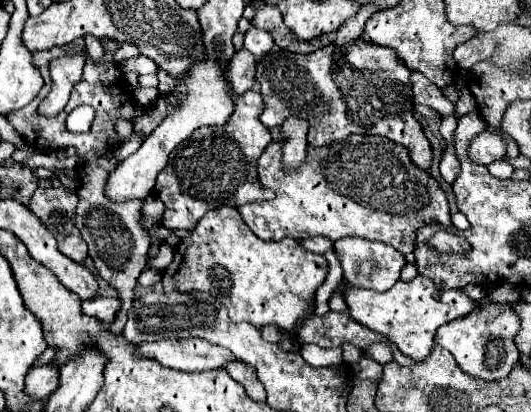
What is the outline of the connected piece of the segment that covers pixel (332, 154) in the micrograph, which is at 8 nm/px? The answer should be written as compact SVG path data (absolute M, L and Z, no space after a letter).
M355 134L355 136L347 136L347 140L337 140L337 148L333 148L333 146L311 148L311 146L309 146L309 148L307 148L307 160L305 160L295 172L291 172L291 174L287 174L285 168L283 168L283 142L271 142L271 144L265 148L263 156L259 158L259 180L261 180L267 188L271 188L271 190L275 192L275 200L271 200L271 202L245 204L245 206L239 208L239 212L241 212L243 220L245 220L245 224L247 224L247 226L253 230L253 234L259 236L261 240L275 240L275 242L279 242L279 240L283 240L283 238L289 236L289 238L295 238L295 240L301 242L301 240L307 240L307 238L313 238L313 236L325 236L325 238L329 238L331 242L337 242L337 240L347 238L347 236L359 236L359 238L365 238L365 240L379 240L379 242L391 244L391 246L395 246L401 254L409 254L409 252L413 252L413 248L415 248L415 232L419 230L419 222L421 222L421 226L423 226L423 224L429 224L429 222L435 222L435 220L437 220L437 222L443 224L443 226L451 226L449 202L447 202L447 196L445 196L445 192L441 190L439 182L437 182L429 172L419 170L419 168L411 162L407 148L403 148L401 144L395 144L395 142L391 142L391 140L383 138L383 136L363 136L363 134Z

